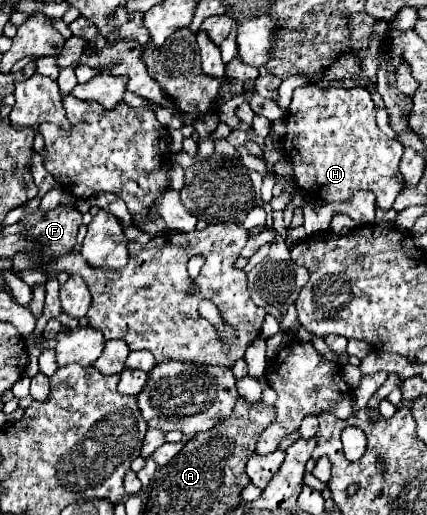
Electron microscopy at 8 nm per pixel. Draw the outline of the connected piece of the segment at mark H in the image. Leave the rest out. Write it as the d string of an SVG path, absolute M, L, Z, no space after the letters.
M318 85L294 89L294 97L286 115L286 135L282 139L282 145L288 161L292 161L294 181L304 193L344 195L344 199L350 199L360 189L370 189L376 195L376 205L380 209L390 209L394 199L402 191L398 163L404 147L400 141L384 135L376 125L374 101L370 99L370 93L366 89L322 89Z

